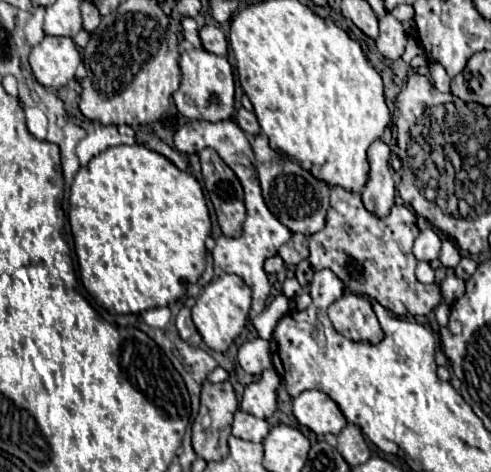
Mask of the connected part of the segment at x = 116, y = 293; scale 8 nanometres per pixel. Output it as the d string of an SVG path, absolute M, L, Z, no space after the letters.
M142 144L112 146L104 152L100 152L98 156L94 156L86 166L82 166L78 170L74 182L72 182L72 188L70 188L68 220L70 220L72 234L74 234L74 248L76 248L78 266L80 266L80 280L82 280L84 288L94 296L94 300L112 314L128 314L128 312L130 314L142 314L144 310L150 310L150 308L156 308L156 306L168 306L170 302L180 300L186 294L188 284L198 282L198 278L202 276L202 272L206 268L204 240L210 236L212 220L210 220L210 214L208 214L208 208L206 208L202 186L192 174L188 174L186 170L176 168L168 158L164 158L162 154L150 150L148 146L142 146Z

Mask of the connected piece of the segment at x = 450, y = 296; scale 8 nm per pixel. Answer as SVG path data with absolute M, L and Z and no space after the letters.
M448 270L448 276L442 282L438 282L438 286L442 288L440 292L448 306L452 306L464 294L464 282L460 278L456 278L456 274L452 270Z

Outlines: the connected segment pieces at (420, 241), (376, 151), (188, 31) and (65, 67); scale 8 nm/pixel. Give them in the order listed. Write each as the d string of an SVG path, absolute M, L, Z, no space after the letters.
M426 228L426 230L420 230L418 238L414 240L412 252L414 252L416 260L432 262L434 258L440 256L440 248L442 248L442 240L440 240L440 236L436 234L436 230Z
M374 140L368 148L368 162L370 162L370 178L360 190L362 202L372 214L384 216L394 206L394 180L390 174L390 148L382 140Z
M184 18L182 20L182 26L184 26L184 36L190 44L194 44L196 48L202 48L202 42L200 42L200 36L198 36L198 28L196 28L196 22L192 18Z
M46 36L30 52L30 66L36 80L46 88L62 88L74 78L78 64L82 62L80 52L72 38Z

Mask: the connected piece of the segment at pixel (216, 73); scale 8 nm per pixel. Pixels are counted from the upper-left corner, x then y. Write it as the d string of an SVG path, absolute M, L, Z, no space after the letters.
M186 50L180 54L182 80L180 88L174 92L176 108L182 116L190 120L220 122L228 120L234 112L234 76L226 58L210 54L206 50Z

